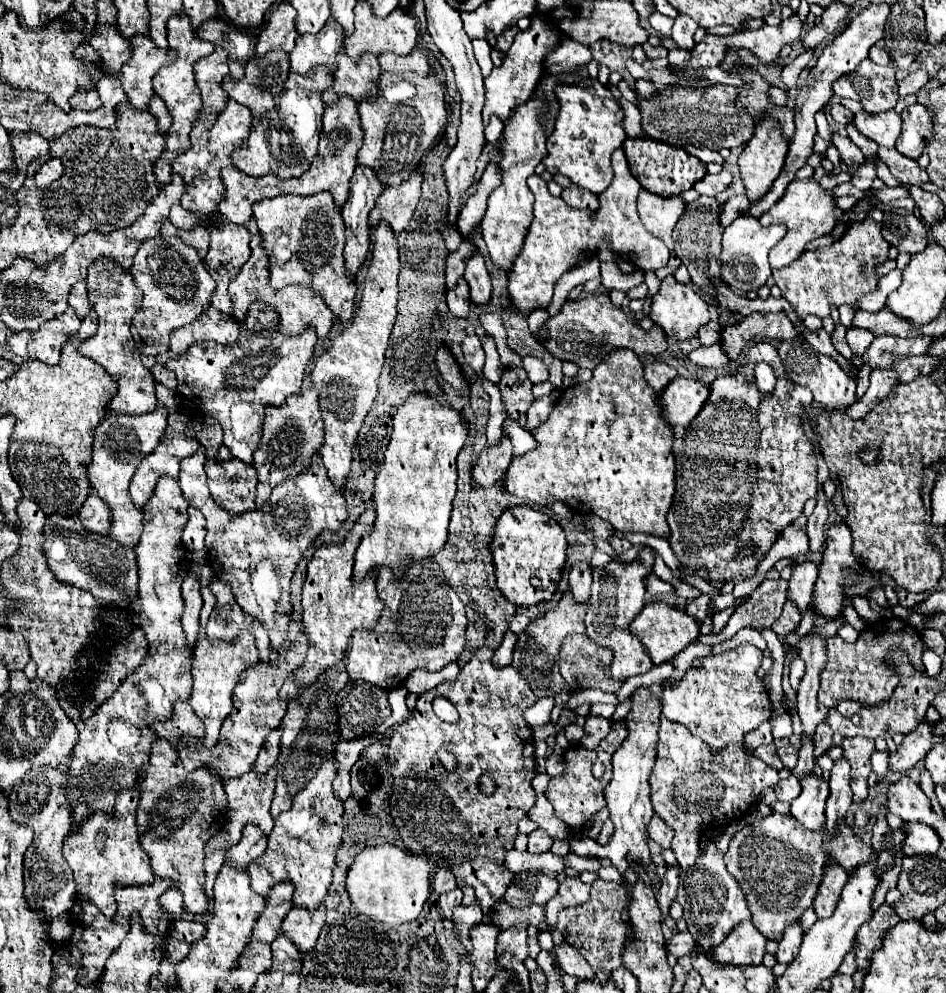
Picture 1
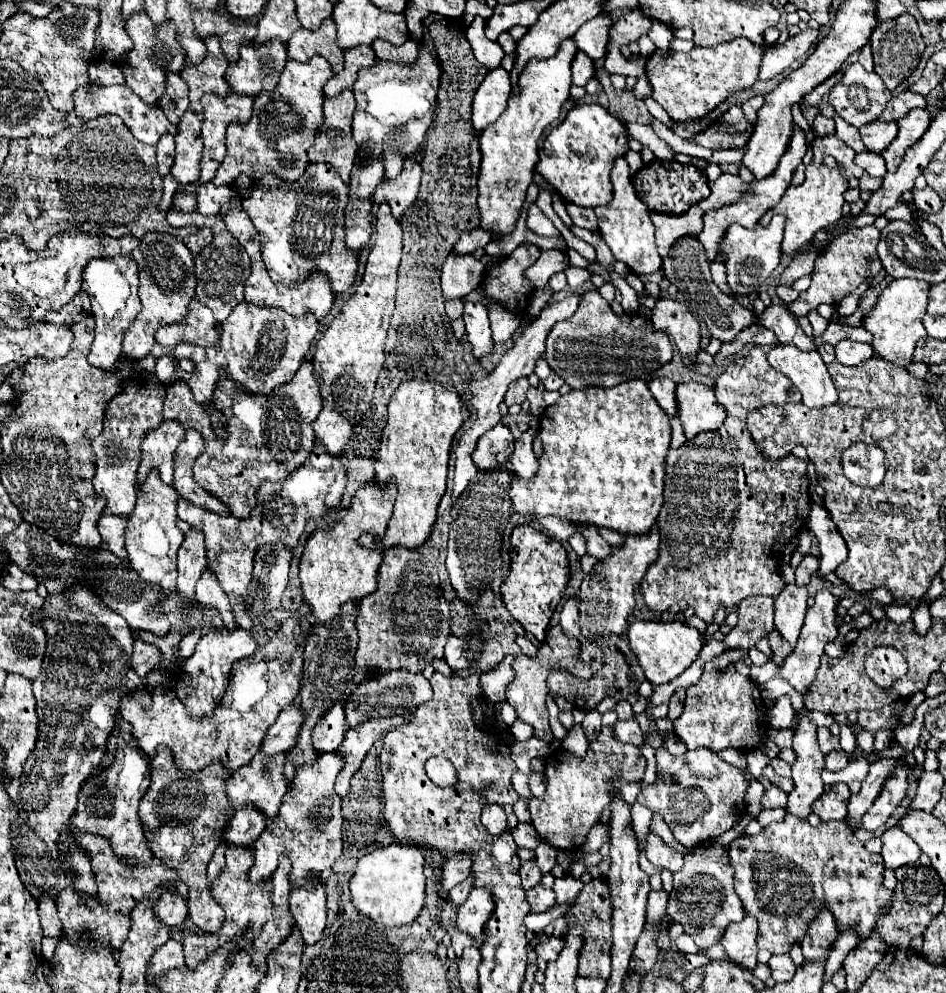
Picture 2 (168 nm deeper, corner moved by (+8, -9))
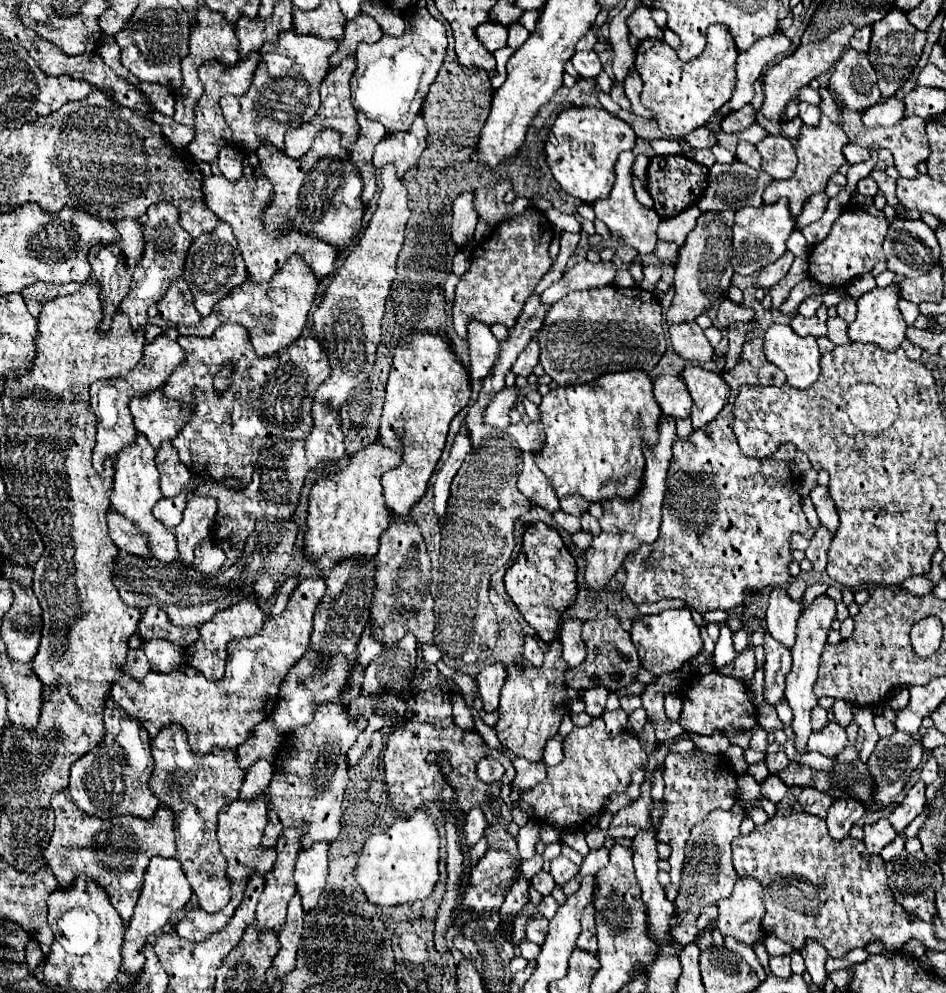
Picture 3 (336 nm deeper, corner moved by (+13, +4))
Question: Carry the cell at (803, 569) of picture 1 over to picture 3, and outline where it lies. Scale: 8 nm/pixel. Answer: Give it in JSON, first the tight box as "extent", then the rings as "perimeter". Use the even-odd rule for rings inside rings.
{"extent":[765,588,803,648],"perimeter":[[[773,588],[765,620],[769,626],[769,634],[787,648],[793,648],[795,644],[795,628],[801,610],[803,606],[799,602],[793,602],[785,588]]]}

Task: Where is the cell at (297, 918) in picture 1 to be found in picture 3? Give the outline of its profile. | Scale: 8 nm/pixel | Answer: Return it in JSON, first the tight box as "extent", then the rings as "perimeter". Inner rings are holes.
{"extent":[295,842,329,912],"perimeter":[[[317,842],[311,848],[305,848],[299,852],[297,866],[295,866],[295,882],[297,882],[297,892],[303,900],[305,912],[317,906],[317,900],[325,888],[327,850],[329,850],[329,844]]]}

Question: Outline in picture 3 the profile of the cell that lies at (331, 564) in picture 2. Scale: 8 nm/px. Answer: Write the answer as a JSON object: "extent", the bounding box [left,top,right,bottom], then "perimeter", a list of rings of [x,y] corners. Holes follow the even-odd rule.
{"extent":[305,442,401,568],"perimeter":[[[371,442],[363,446],[345,466],[343,470],[322,474],[315,480],[309,496],[309,518],[307,518],[307,532],[305,532],[305,550],[309,552],[309,560],[319,568],[333,568],[337,562],[351,558],[351,556],[375,556],[377,554],[377,540],[381,532],[391,524],[391,514],[385,508],[383,500],[383,486],[381,474],[401,464],[401,450],[391,450],[381,446],[381,442]]]}

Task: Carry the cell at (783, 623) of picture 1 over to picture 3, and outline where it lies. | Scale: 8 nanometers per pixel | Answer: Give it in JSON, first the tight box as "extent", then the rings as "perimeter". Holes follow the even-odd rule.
{"extent":[765,634,791,706],"perimeter":[[[765,634],[765,702],[775,706],[783,700],[785,676],[791,668],[791,652],[771,634]]]}

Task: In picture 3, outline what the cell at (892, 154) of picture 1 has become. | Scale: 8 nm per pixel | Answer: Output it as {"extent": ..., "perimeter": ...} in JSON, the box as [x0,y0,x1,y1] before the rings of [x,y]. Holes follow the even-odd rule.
{"extent":[843,144,871,164],"perimeter":[[[847,144],[847,146],[843,148],[843,154],[845,154],[845,158],[847,158],[849,164],[859,164],[859,162],[865,162],[865,160],[871,158],[869,150],[859,148],[859,146],[855,146],[855,144]]]}

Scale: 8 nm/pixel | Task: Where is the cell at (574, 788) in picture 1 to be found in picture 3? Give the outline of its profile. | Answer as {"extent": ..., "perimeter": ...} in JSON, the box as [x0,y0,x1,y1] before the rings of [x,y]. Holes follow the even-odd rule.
{"extent":[523,718,647,828],"perimeter":[[[595,718],[587,728],[573,728],[563,742],[563,752],[565,760],[559,766],[547,768],[547,778],[523,792],[523,802],[535,808],[537,818],[557,828],[579,828],[583,820],[603,808],[605,798],[625,792],[631,784],[631,772],[647,764],[639,738],[631,730],[607,736],[601,718]]]}

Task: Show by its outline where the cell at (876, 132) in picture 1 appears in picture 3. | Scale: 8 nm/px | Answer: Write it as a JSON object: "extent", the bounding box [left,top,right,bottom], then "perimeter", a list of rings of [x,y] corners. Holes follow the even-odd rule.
{"extent":[863,98,905,128],"perimeter":[[[889,98],[885,102],[877,102],[875,106],[867,108],[863,112],[863,124],[873,128],[873,126],[893,126],[903,118],[905,104],[899,98]]]}

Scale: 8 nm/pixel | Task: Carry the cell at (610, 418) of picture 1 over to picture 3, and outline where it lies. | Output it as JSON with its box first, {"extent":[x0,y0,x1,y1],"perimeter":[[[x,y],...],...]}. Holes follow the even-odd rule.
{"extent":[535,370,661,502],"perimeter":[[[641,370],[627,372],[609,372],[605,376],[597,376],[597,380],[555,388],[547,396],[543,396],[539,404],[541,422],[545,424],[545,446],[535,454],[535,464],[549,478],[559,498],[569,494],[581,494],[589,502],[611,500],[615,494],[621,498],[633,498],[641,488],[641,478],[645,470],[643,456],[643,440],[649,444],[657,442],[657,424],[661,418],[661,408],[653,396],[653,382]]]}

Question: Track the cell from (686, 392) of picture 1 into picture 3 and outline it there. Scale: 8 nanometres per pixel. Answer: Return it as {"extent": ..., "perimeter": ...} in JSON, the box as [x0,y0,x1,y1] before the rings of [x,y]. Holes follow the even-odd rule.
{"extent":[681,366,729,428],"perimeter":[[[685,366],[685,370],[681,372],[687,390],[693,398],[693,406],[691,406],[691,422],[693,428],[701,428],[707,422],[711,422],[721,408],[727,404],[729,398],[729,386],[723,380],[723,376],[709,372],[701,366]]]}

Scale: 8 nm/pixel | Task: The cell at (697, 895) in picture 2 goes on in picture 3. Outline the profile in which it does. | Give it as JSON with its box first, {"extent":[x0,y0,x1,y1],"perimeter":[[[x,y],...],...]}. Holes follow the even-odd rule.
{"extent":[675,800,745,924],"perimeter":[[[737,800],[731,810],[713,810],[701,824],[691,828],[691,836],[685,848],[685,866],[683,866],[683,890],[679,892],[675,906],[679,908],[683,924],[693,924],[699,916],[699,910],[717,900],[729,896],[737,882],[737,872],[731,864],[731,842],[739,836],[739,824],[745,818],[745,808]]]}

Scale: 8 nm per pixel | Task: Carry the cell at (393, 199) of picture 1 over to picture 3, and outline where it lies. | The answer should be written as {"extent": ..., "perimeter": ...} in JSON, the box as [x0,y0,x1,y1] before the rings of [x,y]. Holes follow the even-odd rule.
{"extent":[373,112,427,176],"perimeter":[[[423,112],[417,114],[417,120],[411,124],[407,132],[395,132],[387,134],[375,148],[373,164],[375,168],[383,168],[385,164],[395,164],[397,174],[403,176],[421,156],[425,150],[425,138],[427,128],[423,120]]]}

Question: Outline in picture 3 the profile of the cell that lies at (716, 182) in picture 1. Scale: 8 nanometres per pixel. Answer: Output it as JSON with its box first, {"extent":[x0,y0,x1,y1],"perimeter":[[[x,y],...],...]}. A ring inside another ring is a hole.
{"extent":[697,162,773,212],"perimeter":[[[733,162],[733,164],[715,164],[709,170],[709,180],[707,180],[707,190],[703,192],[703,196],[697,202],[697,208],[701,212],[709,212],[709,210],[739,210],[743,206],[761,206],[763,200],[763,192],[769,186],[773,178],[769,174],[765,174],[763,170],[755,170],[749,168],[743,162]]]}

